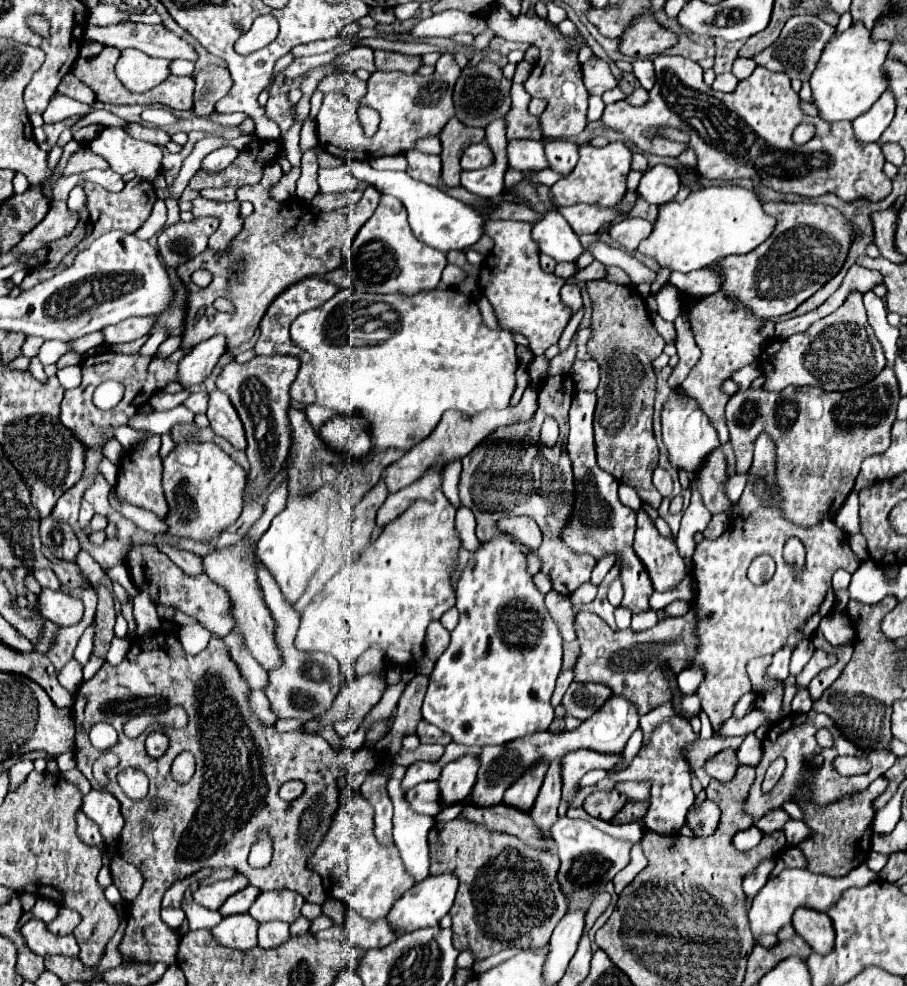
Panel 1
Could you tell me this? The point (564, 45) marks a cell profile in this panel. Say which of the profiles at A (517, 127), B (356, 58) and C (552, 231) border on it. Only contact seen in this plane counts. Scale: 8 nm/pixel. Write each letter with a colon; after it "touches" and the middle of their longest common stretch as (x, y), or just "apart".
A: touches (541, 126)
B: apart
C: apart

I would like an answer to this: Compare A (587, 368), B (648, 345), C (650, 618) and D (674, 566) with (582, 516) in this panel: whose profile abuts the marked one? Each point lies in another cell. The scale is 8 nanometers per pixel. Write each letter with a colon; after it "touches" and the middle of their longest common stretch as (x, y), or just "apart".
A: touches (585, 390)
B: touches (594, 444)
C: touches (640, 612)
D: touches (637, 557)

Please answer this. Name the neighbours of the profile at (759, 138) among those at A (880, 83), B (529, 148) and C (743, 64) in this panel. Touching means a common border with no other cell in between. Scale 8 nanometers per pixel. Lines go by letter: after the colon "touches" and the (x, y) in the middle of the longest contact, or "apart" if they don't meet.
A: touches (833, 121)
B: apart
C: touches (749, 75)

